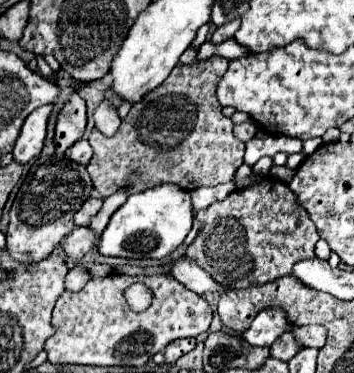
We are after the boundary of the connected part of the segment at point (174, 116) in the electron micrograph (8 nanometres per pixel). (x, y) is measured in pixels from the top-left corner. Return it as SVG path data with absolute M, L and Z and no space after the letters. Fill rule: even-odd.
M218 56L194 62L190 66L176 64L174 72L154 92L150 92L150 96L144 96L130 108L126 120L112 138L106 138L102 136L102 132L92 130L88 142L94 148L94 156L86 170L92 178L92 186L102 194L102 198L112 196L120 188L126 188L126 194L136 194L164 182L172 182L190 192L200 186L216 186L234 178L236 170L242 166L244 142L240 142L232 134L234 124L222 114L222 106L216 100L216 86L226 68L228 62Z

